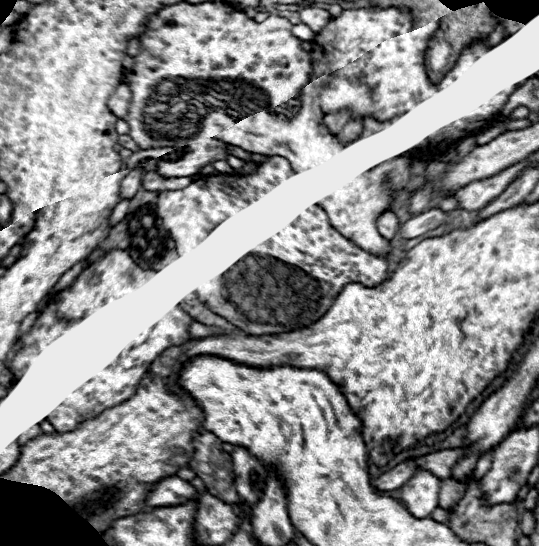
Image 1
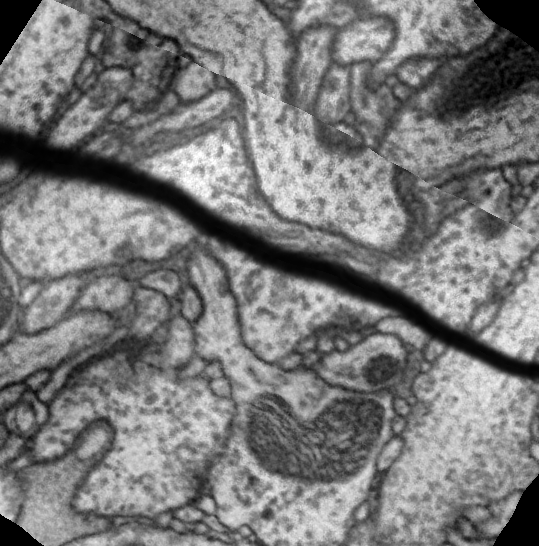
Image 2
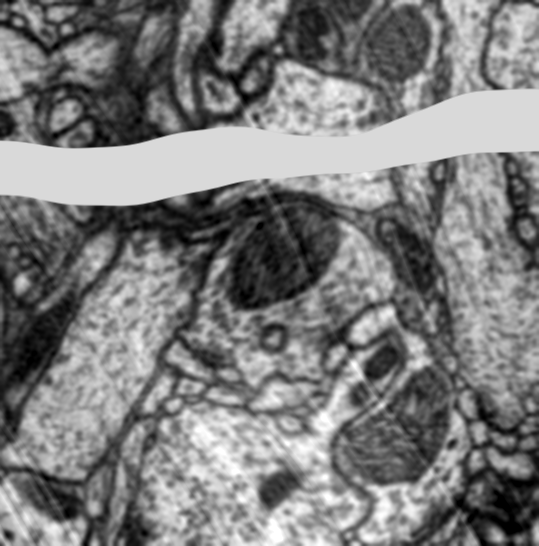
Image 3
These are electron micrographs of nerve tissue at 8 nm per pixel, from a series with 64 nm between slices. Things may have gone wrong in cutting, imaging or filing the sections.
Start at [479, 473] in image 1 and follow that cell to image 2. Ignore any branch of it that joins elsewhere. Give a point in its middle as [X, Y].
[121, 113]

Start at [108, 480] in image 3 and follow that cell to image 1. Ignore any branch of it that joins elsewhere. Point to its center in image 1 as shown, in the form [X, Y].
[512, 195]

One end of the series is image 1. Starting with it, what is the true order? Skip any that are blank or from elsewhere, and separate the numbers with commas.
1, 2, 3

